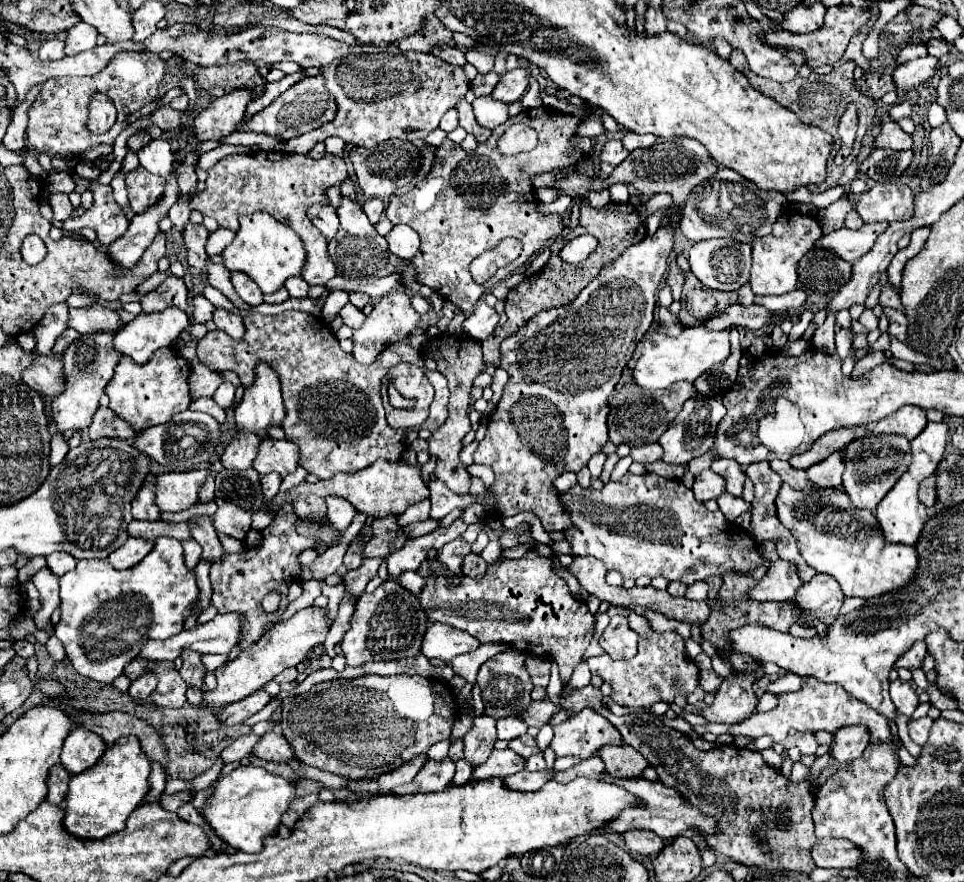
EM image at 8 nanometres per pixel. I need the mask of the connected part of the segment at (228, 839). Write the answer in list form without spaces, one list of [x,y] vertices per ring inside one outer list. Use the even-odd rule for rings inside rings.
[[[242,765],[232,773],[218,777],[212,789],[214,793],[202,807],[202,817],[226,845],[246,853],[260,853],[264,849],[264,837],[276,833],[280,817],[296,799],[294,781],[286,781],[278,775],[272,775],[264,767],[254,765]]]

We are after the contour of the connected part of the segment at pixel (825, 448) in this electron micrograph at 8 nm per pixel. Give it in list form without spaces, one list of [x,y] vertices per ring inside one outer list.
[[[852,427],[852,429],[836,429],[836,431],[830,431],[828,435],[822,435],[812,445],[810,451],[792,457],[790,459],[790,465],[794,469],[808,469],[814,463],[820,463],[822,459],[826,459],[828,455],[832,455],[834,451],[844,449],[852,439],[858,439],[862,435],[866,435],[866,427]]]

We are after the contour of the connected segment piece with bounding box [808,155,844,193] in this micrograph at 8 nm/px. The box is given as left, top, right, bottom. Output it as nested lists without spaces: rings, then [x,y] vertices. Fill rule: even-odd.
[[[834,155],[828,157],[828,165],[826,165],[826,181],[820,183],[820,187],[808,187],[808,191],[812,191],[812,193],[822,193],[822,191],[826,191],[826,189],[830,189],[830,187],[834,187],[834,185],[838,183],[840,175],[844,173],[844,165],[834,165],[832,157],[834,157]]]

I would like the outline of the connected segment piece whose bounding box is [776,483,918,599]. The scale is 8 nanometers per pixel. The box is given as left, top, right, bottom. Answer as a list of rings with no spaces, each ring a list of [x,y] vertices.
[[[782,483],[776,497],[776,515],[790,529],[800,555],[818,573],[832,575],[846,597],[870,599],[908,585],[918,571],[914,547],[884,541],[878,519],[872,511],[852,507],[844,491],[834,489],[792,489]]]

